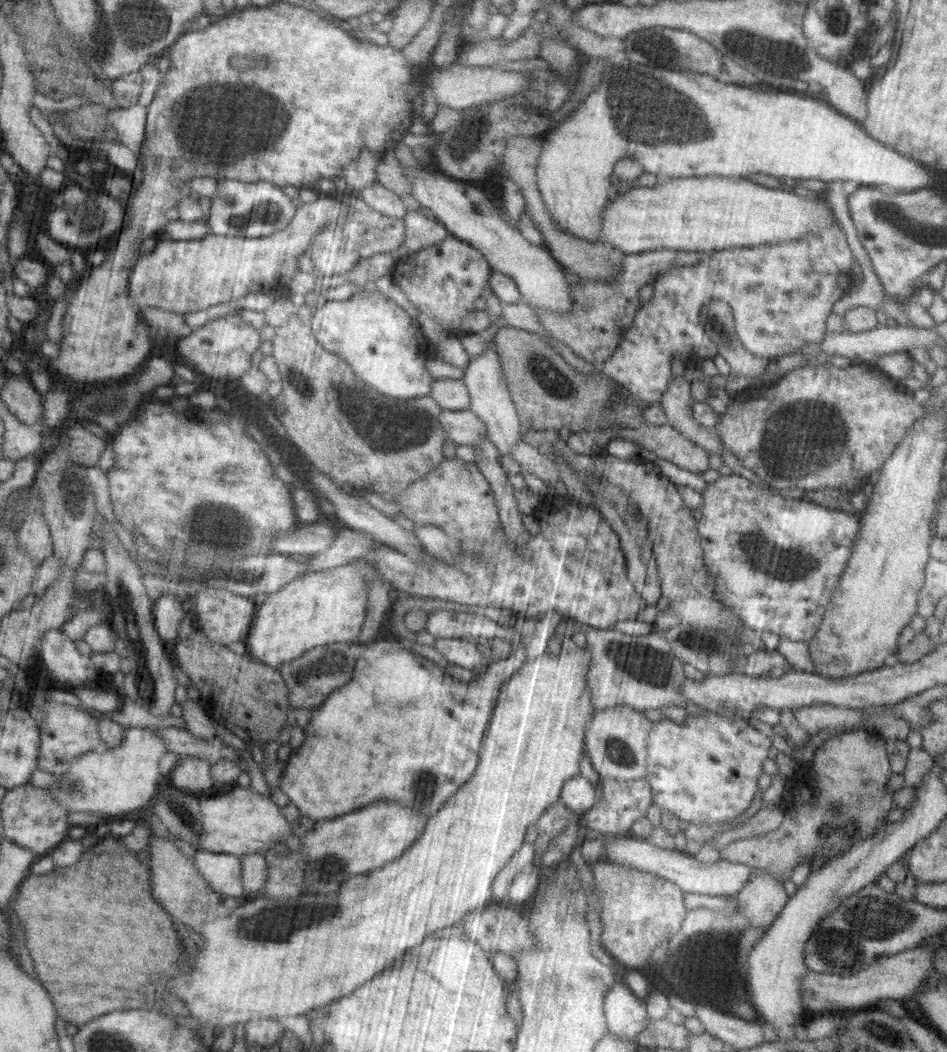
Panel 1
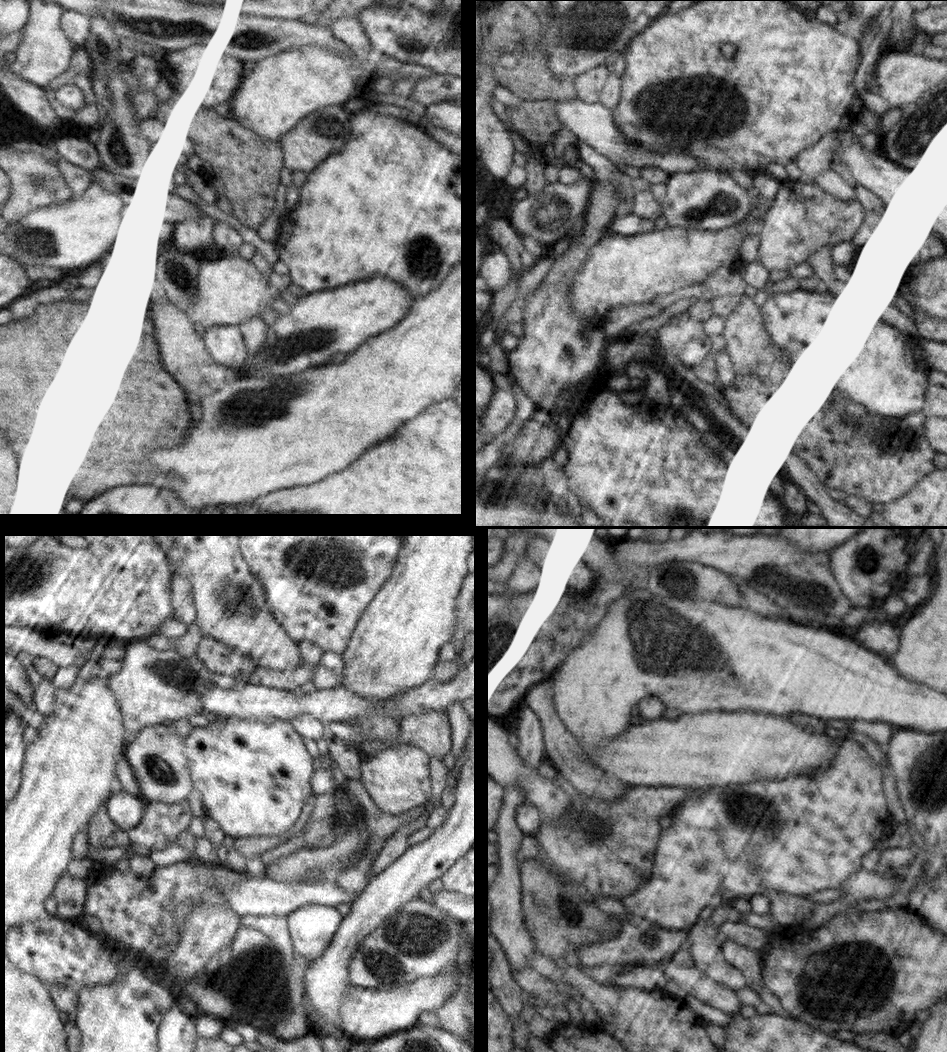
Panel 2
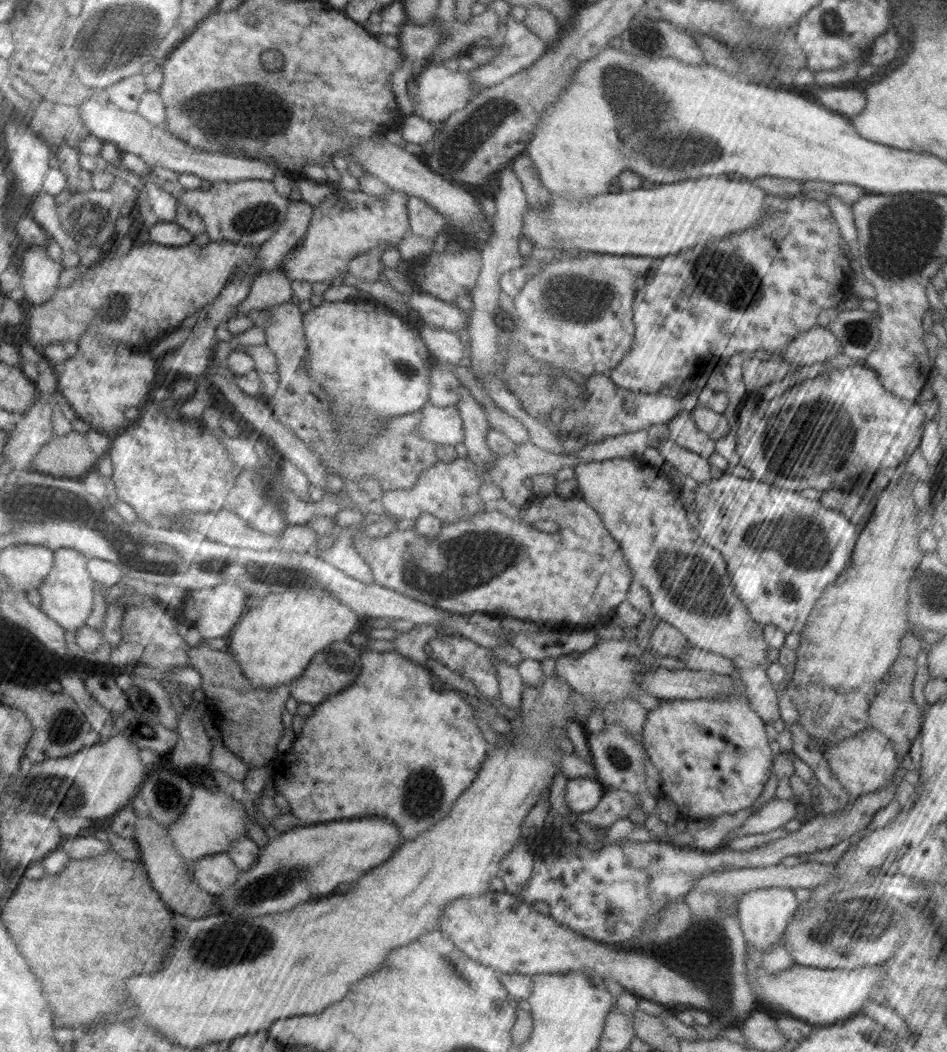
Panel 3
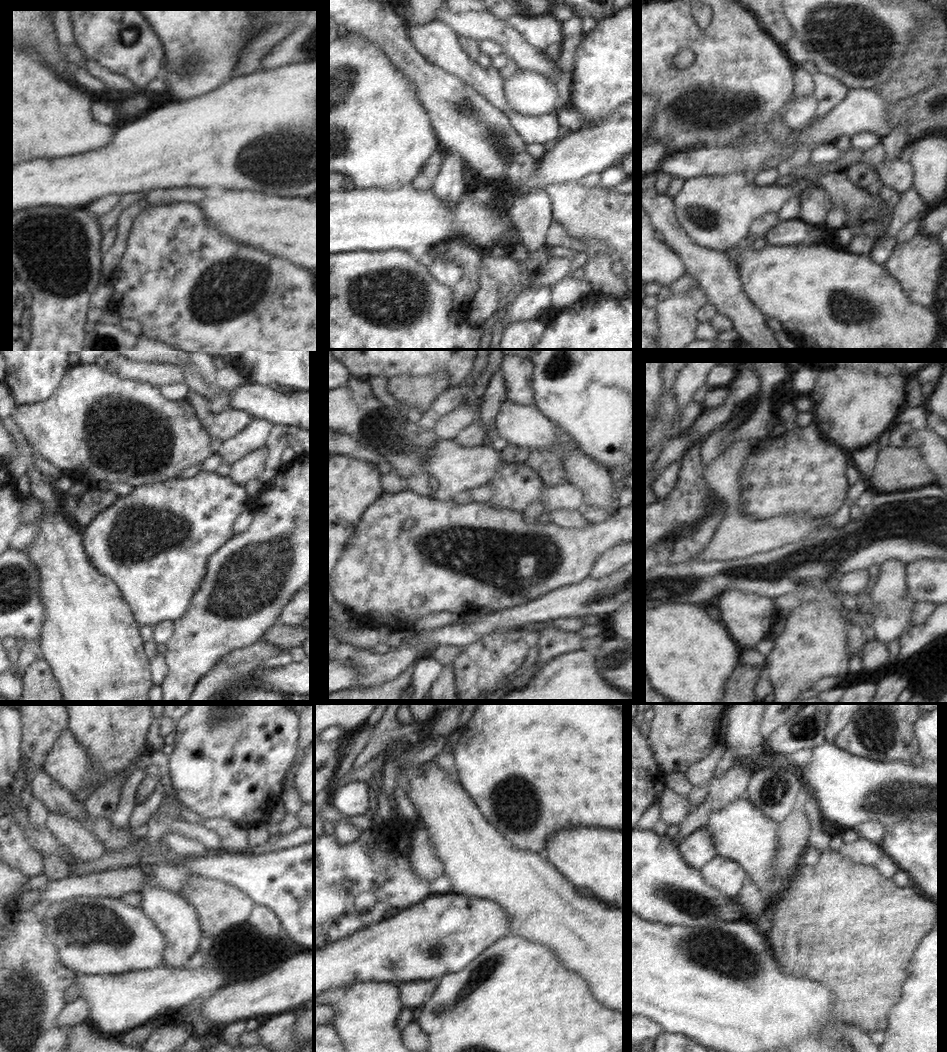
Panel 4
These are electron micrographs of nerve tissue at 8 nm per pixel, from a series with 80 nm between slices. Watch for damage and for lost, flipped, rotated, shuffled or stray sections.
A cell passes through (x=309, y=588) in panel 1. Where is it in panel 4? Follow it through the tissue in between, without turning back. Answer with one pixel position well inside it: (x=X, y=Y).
(x=685, y=655)

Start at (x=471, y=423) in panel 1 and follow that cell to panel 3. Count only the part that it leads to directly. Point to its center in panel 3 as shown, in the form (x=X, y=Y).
(x=442, y=426)

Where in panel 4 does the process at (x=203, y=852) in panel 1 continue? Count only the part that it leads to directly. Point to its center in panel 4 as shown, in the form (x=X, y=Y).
(x=722, y=876)

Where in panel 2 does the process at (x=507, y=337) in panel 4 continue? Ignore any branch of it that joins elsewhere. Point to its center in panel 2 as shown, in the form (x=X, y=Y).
(x=941, y=356)

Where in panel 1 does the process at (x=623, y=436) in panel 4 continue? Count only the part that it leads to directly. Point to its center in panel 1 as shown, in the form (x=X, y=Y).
(x=375, y=336)

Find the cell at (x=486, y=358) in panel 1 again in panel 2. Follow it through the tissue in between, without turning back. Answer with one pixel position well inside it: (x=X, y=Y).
(x=507, y=921)

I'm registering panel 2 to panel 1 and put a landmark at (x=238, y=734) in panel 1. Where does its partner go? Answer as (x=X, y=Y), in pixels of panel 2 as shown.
(x=236, y=201)

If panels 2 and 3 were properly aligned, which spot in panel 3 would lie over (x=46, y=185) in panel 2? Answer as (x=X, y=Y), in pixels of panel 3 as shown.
(x=74, y=731)

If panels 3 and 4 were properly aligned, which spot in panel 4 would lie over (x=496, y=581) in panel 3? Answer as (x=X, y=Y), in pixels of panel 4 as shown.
(x=463, y=578)

